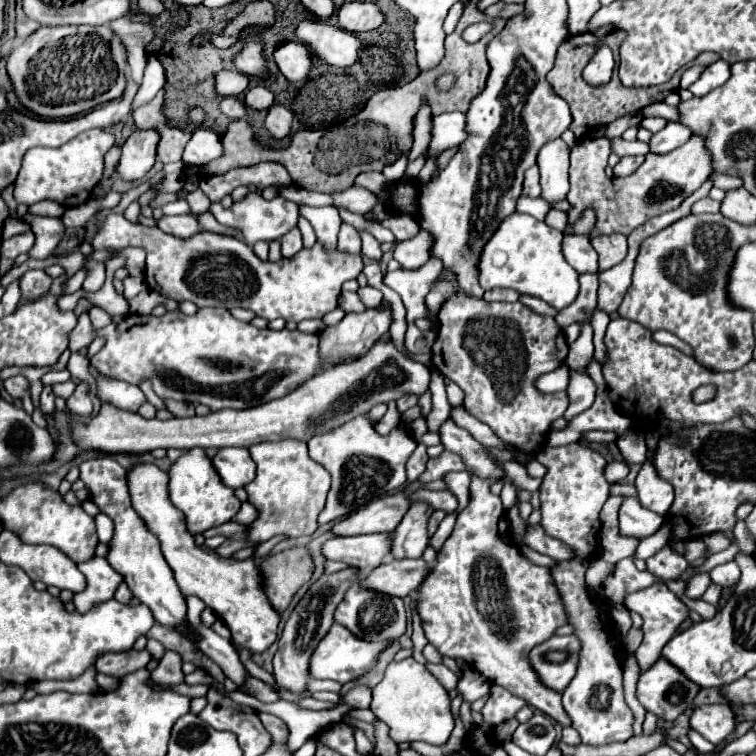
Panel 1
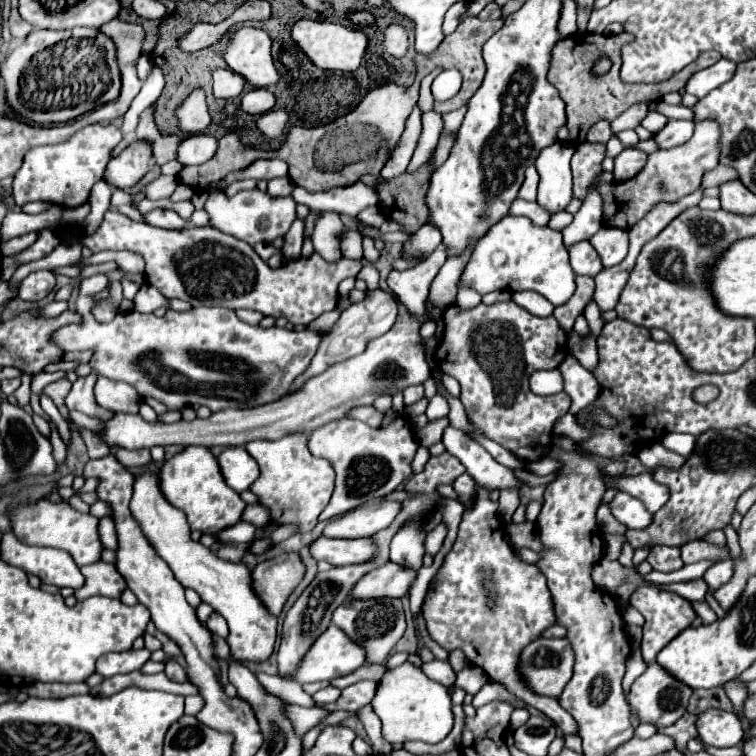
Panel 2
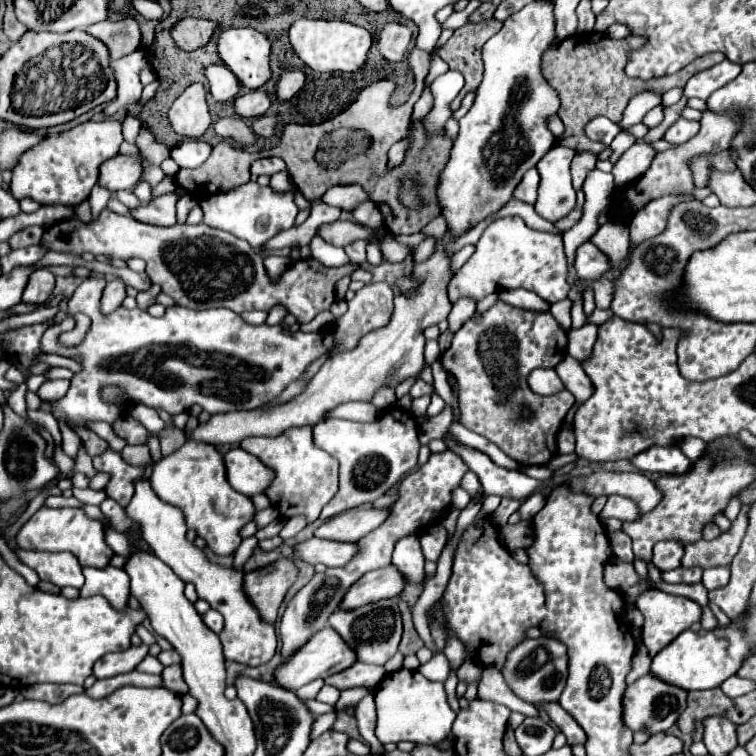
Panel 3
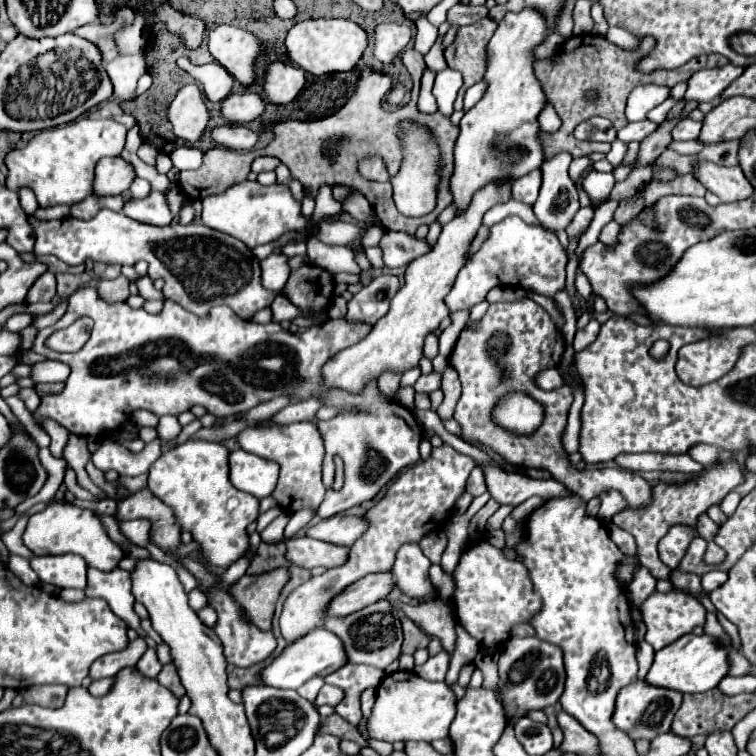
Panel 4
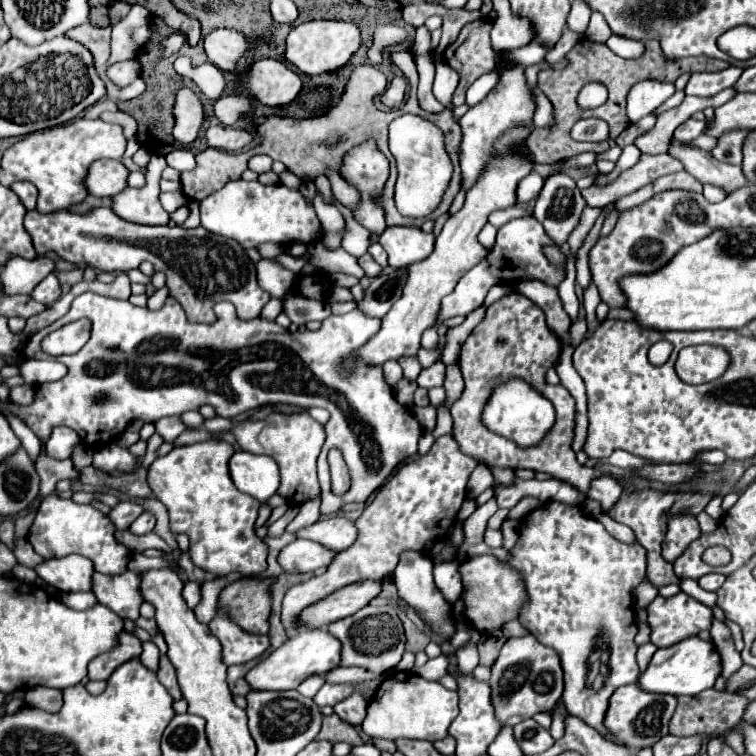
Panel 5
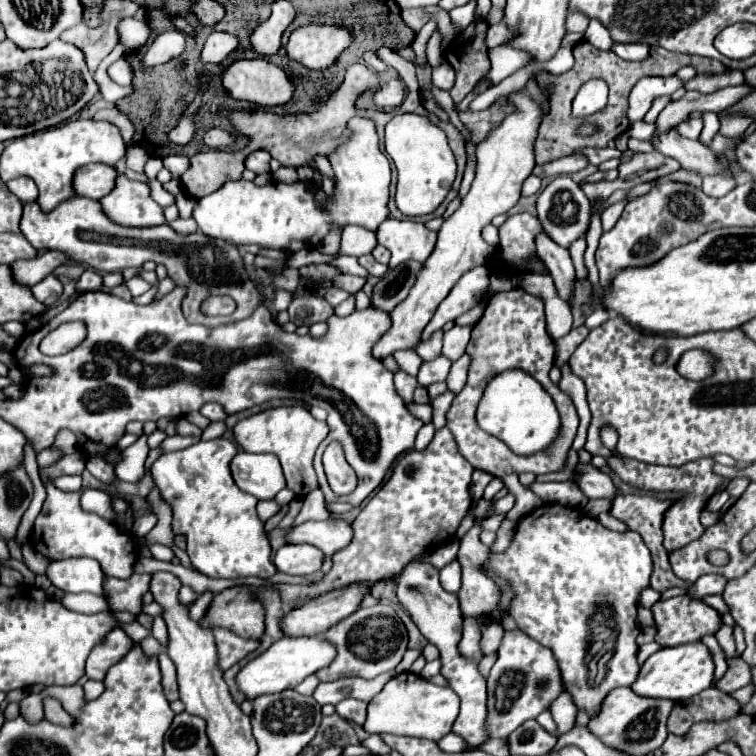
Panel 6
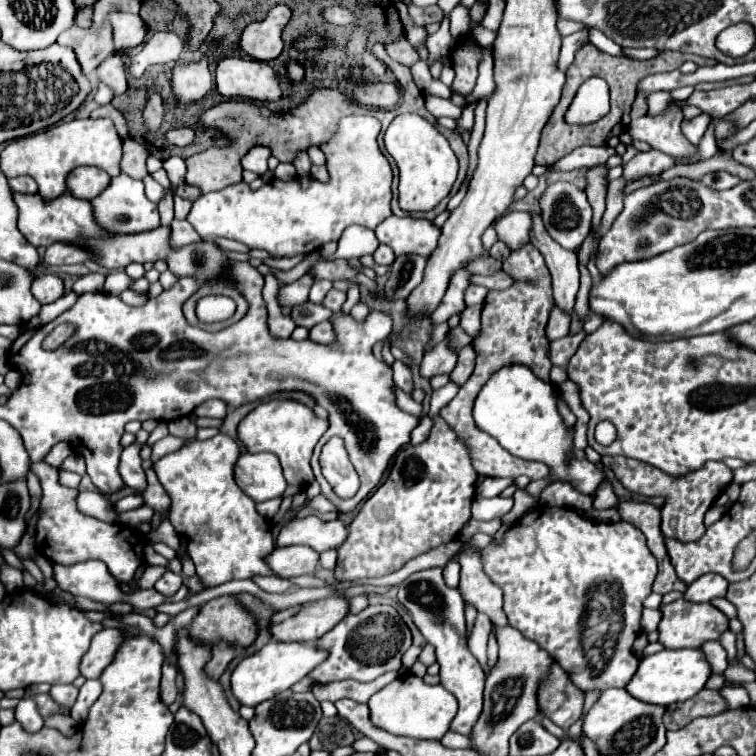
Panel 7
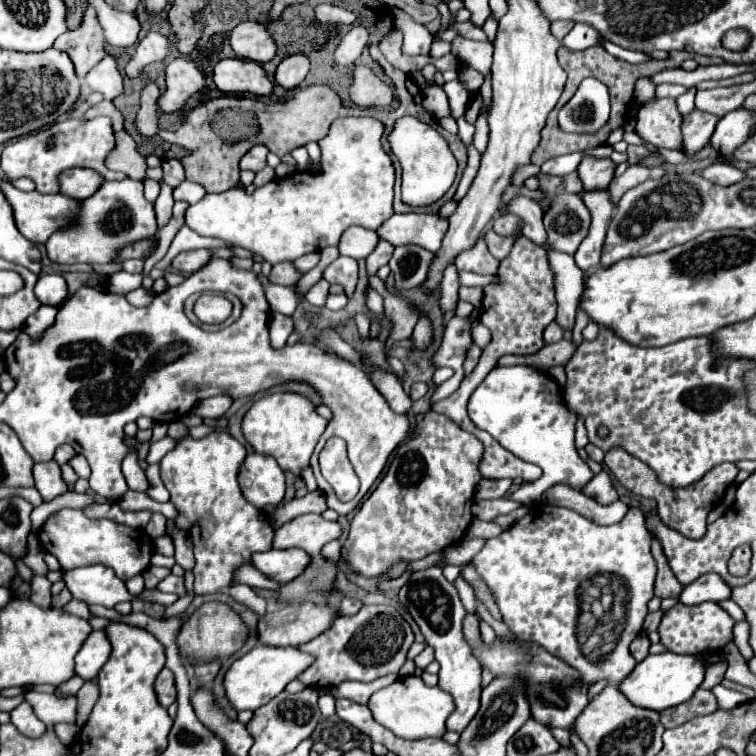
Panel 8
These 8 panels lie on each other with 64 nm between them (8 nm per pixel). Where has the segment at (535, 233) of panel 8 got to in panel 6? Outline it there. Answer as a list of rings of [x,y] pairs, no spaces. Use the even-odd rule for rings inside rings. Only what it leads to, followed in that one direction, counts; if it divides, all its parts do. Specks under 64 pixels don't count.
[[[540,232],[536,236],[536,254],[546,264],[558,296],[564,302],[570,302],[570,296],[574,294],[574,288],[576,288],[576,270],[574,270],[570,252],[558,246],[556,242],[552,242],[552,238],[548,238],[546,232]]]

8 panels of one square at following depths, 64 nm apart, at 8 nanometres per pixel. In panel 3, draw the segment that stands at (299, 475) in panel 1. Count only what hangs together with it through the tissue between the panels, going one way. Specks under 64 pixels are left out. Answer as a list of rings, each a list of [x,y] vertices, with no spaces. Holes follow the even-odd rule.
[[[310,426],[290,428],[284,434],[274,436],[274,438],[268,438],[268,436],[244,438],[240,446],[246,452],[258,456],[266,466],[276,470],[276,478],[272,486],[266,490],[266,496],[278,508],[282,518],[304,514],[308,522],[314,522],[320,516],[322,506],[338,491],[339,463],[332,456],[324,454],[324,450],[320,450],[314,444]]]

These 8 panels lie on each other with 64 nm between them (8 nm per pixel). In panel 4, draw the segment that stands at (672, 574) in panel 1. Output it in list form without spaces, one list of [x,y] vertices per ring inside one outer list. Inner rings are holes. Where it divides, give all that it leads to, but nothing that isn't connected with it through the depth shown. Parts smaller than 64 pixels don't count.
[[[676,524],[668,530],[668,534],[660,540],[658,544],[658,552],[660,552],[660,560],[670,566],[676,568],[688,548],[688,544],[696,538],[696,530],[692,526],[684,526],[684,524]]]

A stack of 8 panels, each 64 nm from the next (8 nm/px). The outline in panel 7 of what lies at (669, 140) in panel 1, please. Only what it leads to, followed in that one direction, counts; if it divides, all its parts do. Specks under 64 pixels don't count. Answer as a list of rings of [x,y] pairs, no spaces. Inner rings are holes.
[[[700,114],[700,116],[692,118],[692,120],[682,122],[682,134],[688,138],[688,142],[698,146],[698,142],[704,138],[704,134],[706,134],[710,124],[712,124],[712,116]]]

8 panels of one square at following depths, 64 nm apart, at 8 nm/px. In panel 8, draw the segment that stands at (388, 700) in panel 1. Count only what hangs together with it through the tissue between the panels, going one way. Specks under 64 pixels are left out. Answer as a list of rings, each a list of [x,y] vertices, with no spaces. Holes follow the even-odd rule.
[[[402,676],[394,684],[372,694],[368,708],[372,710],[376,722],[394,732],[400,738],[441,738],[446,732],[446,718],[454,710],[452,696],[444,690],[430,688],[422,682],[420,676]]]

